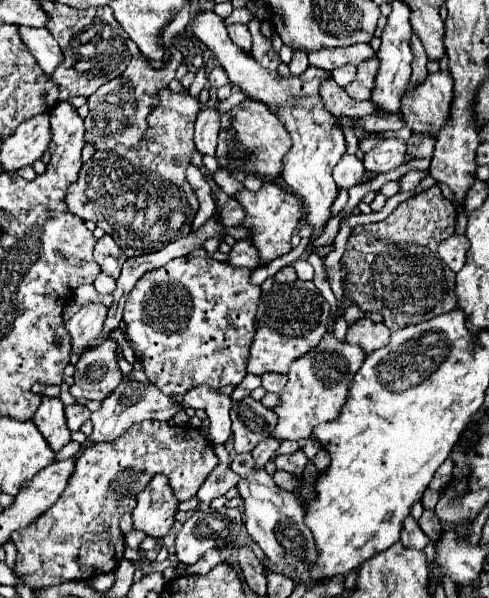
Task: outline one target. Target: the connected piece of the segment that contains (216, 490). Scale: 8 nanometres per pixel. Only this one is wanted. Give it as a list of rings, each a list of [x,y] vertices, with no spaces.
[[[212,444],[214,452],[217,454],[219,464],[210,472],[210,478],[206,478],[206,482],[200,486],[198,490],[198,498],[200,502],[210,502],[218,496],[224,496],[230,488],[238,486],[238,474],[234,474],[229,466],[229,454],[224,444]]]

